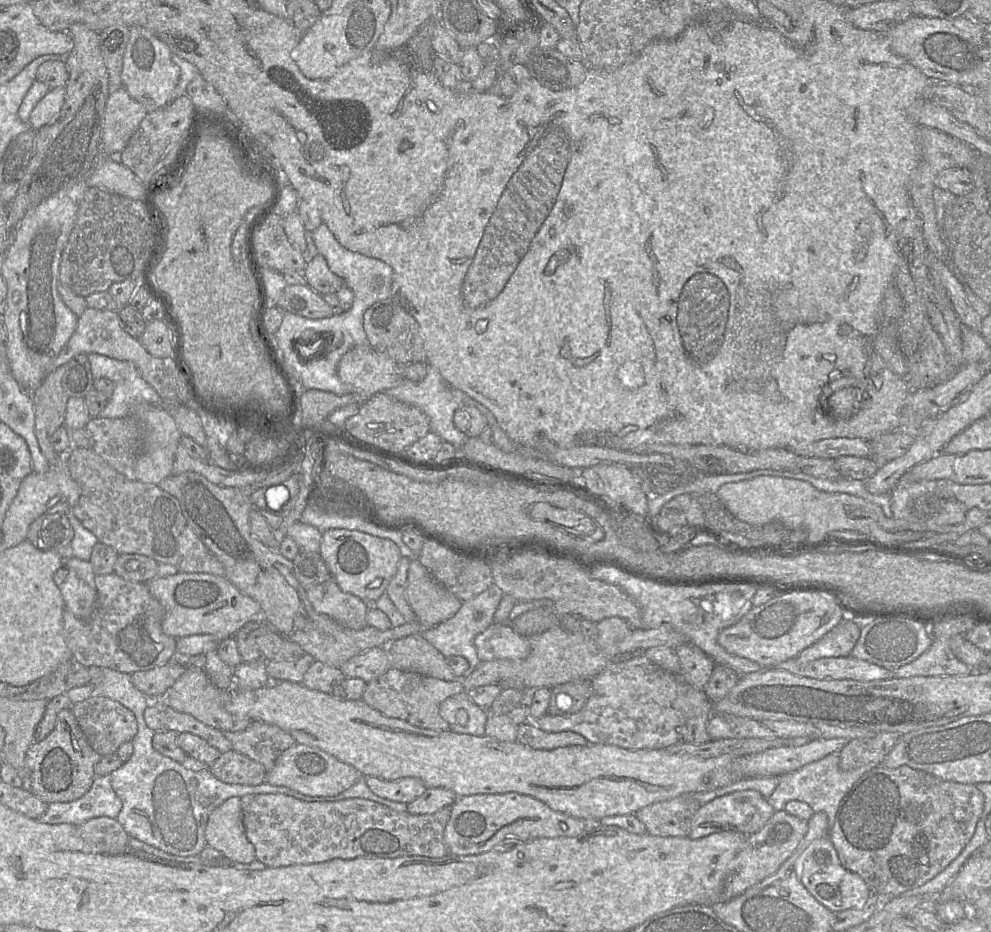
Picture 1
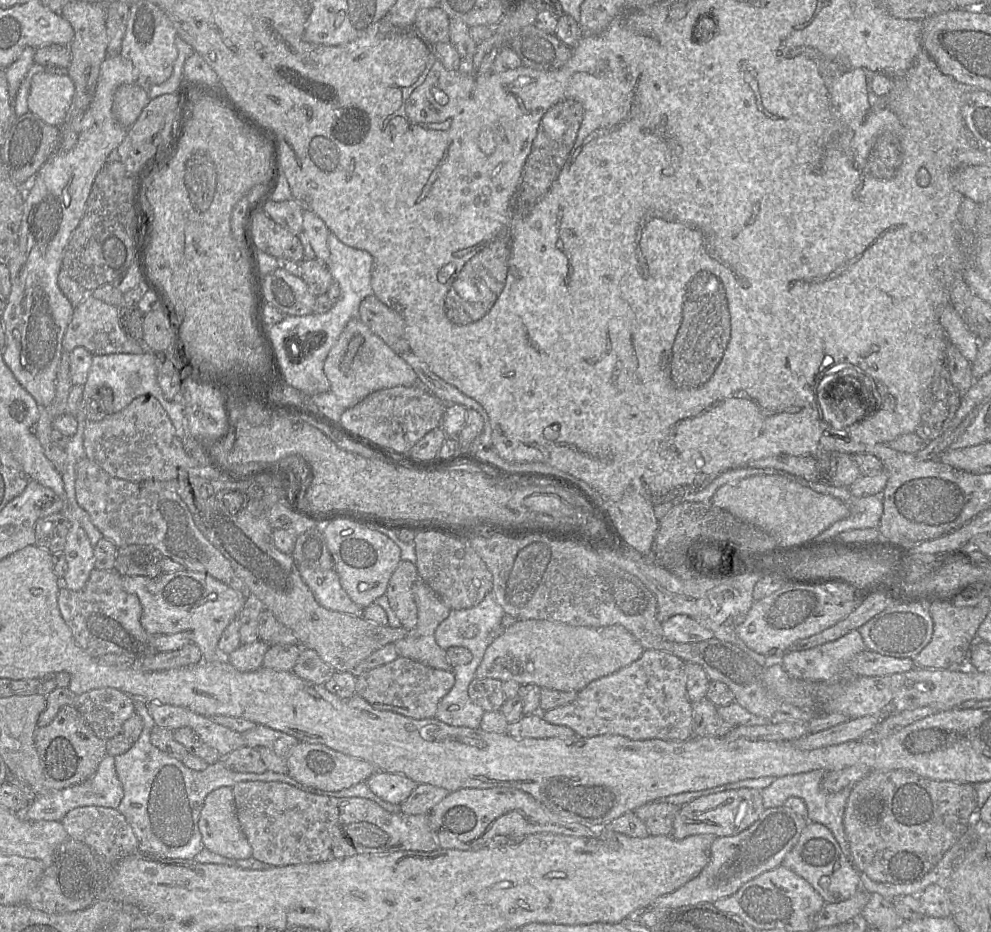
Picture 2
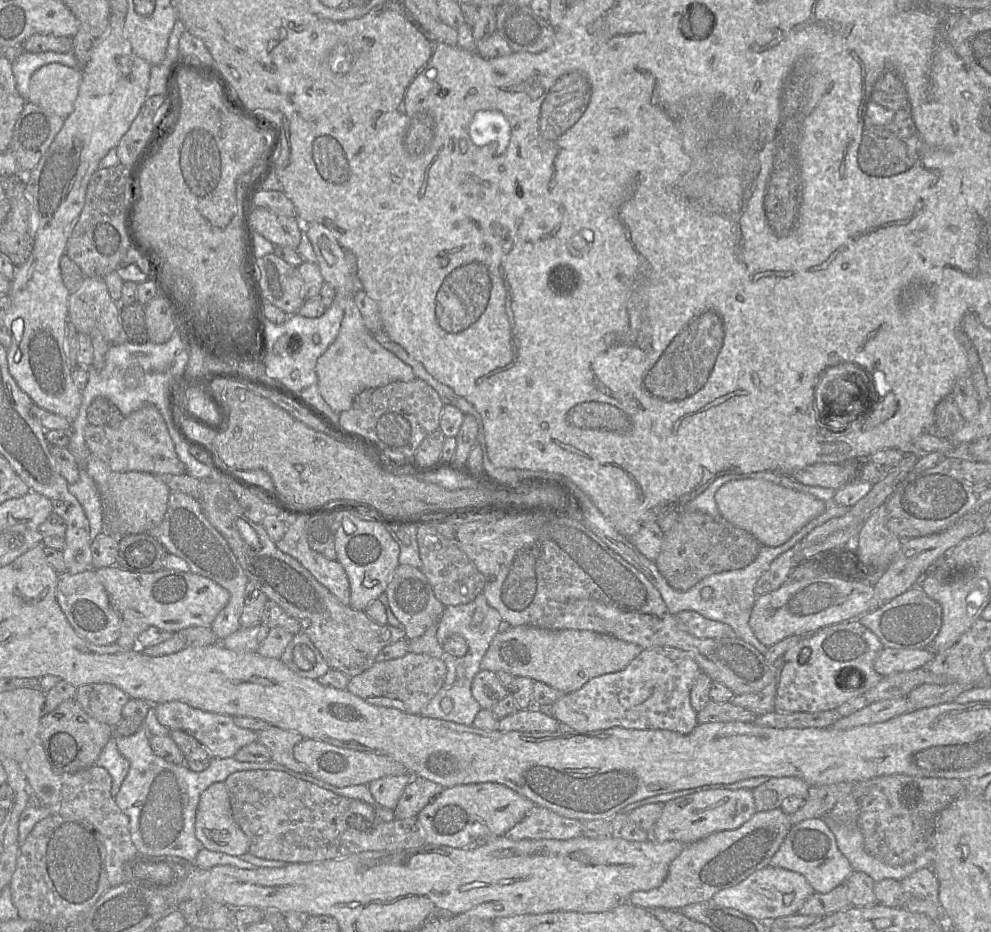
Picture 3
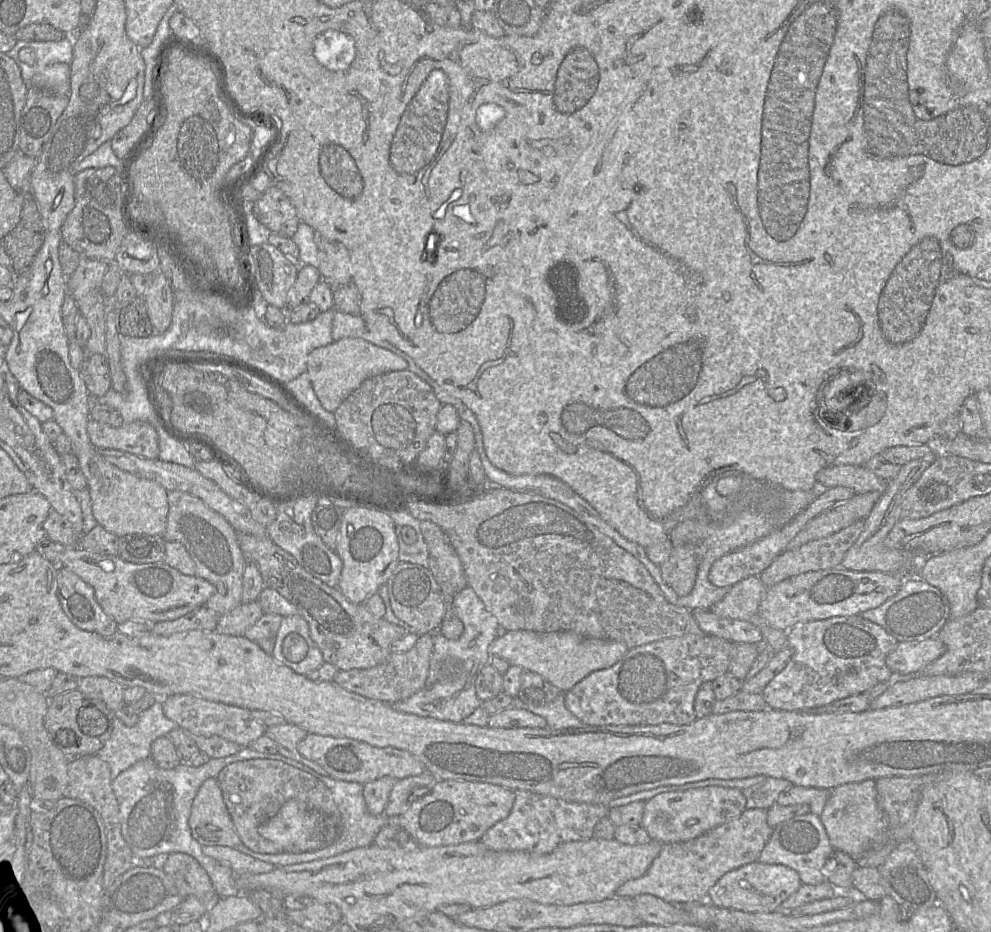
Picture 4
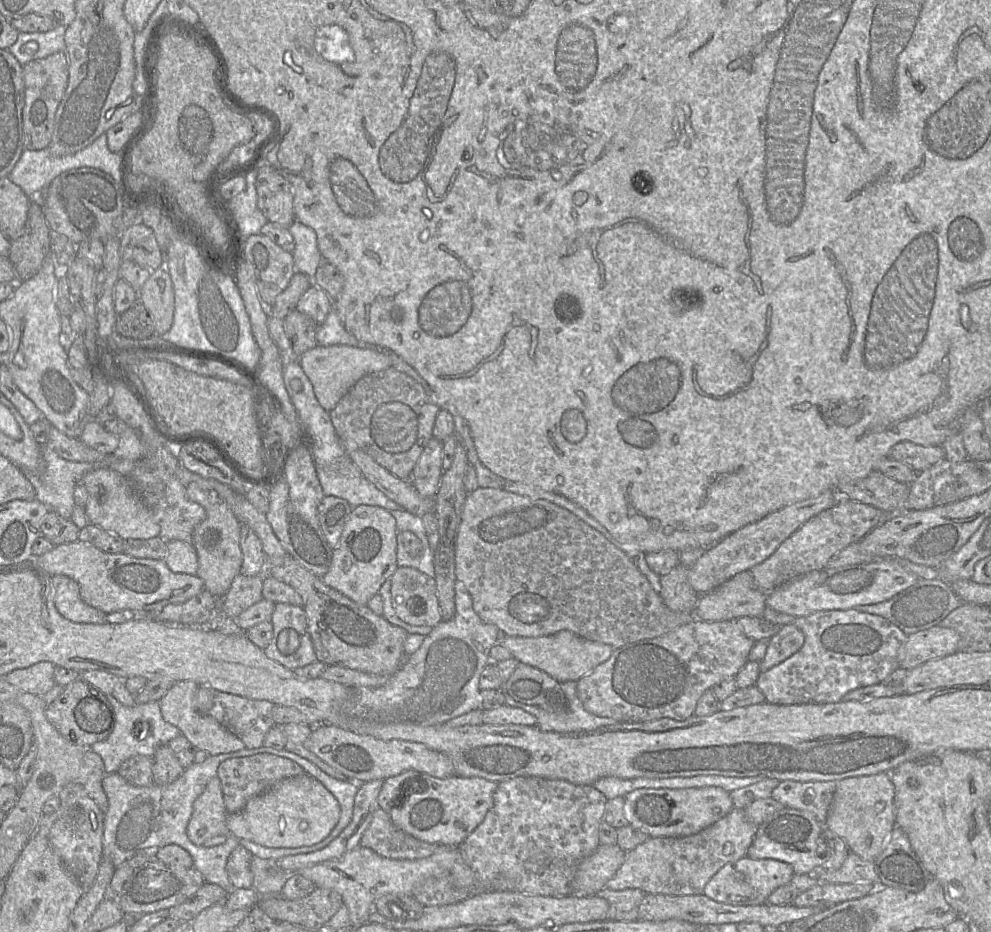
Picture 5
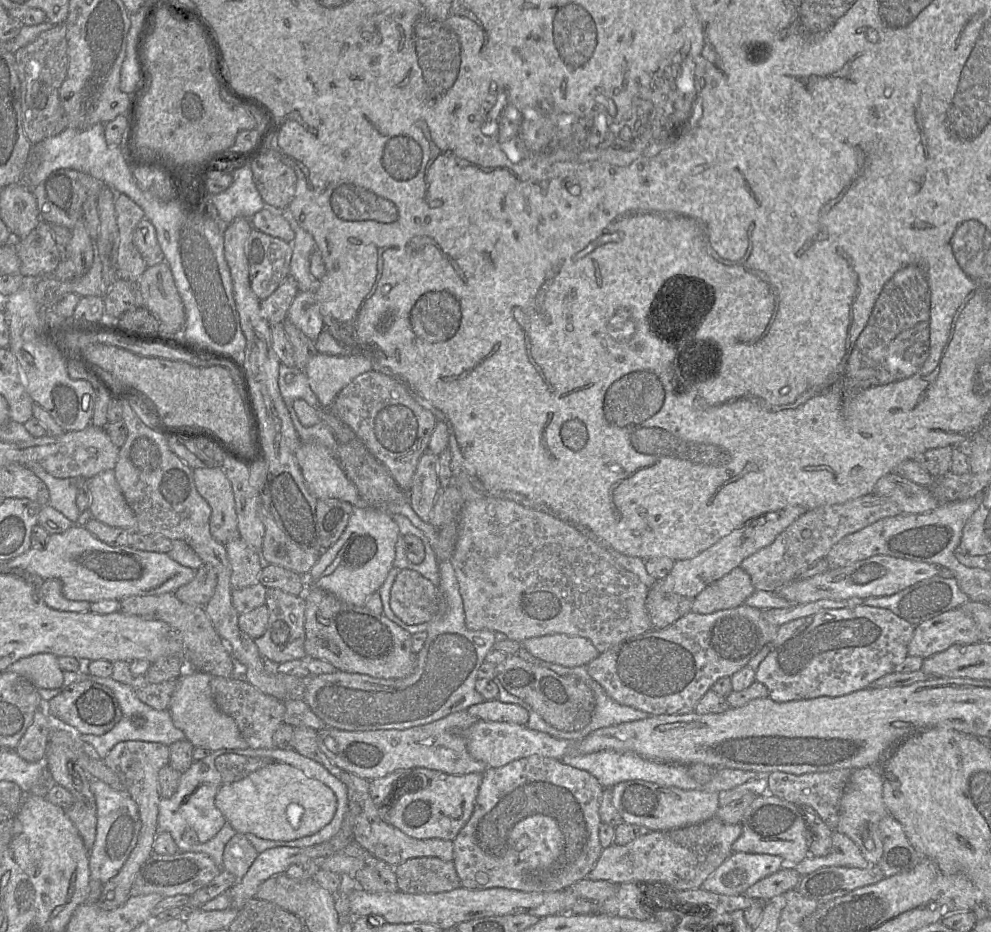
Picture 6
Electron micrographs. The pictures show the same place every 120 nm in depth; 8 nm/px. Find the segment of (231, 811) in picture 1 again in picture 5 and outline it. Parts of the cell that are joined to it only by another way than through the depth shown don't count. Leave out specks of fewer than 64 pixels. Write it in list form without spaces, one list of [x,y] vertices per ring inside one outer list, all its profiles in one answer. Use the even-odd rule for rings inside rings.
[[[216,776],[209,781],[193,803],[187,836],[197,846],[215,836],[228,836],[231,832],[227,827],[226,818],[221,781]]]

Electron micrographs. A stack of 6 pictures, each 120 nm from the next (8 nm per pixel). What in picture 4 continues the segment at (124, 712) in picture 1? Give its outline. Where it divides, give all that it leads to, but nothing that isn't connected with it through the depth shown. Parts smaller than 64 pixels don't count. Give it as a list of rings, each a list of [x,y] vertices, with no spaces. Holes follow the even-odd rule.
[[[103,676],[78,679],[77,689],[88,698],[103,701],[109,710],[116,712],[124,703],[124,686]]]

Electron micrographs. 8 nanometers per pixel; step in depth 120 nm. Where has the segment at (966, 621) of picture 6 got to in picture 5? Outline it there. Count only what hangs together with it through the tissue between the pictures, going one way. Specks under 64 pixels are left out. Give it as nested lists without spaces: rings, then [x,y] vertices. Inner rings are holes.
[[[936,625],[908,635],[900,666],[911,670],[929,660],[957,652],[959,634],[951,628]]]

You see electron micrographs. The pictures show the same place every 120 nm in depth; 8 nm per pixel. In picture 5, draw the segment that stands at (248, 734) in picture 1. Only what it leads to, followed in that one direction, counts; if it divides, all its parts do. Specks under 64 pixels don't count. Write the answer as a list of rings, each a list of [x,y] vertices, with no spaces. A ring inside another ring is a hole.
[[[289,723],[281,726],[286,736],[285,749],[309,760],[333,778],[347,782],[355,782],[352,778],[336,770],[305,747],[305,742],[311,735],[314,726],[301,723]]]

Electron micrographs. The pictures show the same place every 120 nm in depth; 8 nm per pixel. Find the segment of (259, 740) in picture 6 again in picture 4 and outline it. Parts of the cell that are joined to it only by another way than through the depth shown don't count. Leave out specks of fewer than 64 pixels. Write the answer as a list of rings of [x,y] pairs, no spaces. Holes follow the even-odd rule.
[[[190,694],[163,698],[163,713],[189,734],[205,737],[220,736],[242,747],[249,747],[266,732],[267,727],[252,717],[250,710],[235,705],[206,700]]]

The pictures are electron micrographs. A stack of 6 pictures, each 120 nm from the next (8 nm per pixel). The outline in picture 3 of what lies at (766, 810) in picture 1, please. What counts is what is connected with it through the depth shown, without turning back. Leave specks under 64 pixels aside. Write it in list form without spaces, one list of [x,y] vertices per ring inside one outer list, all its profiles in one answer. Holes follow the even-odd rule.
[[[750,789],[704,790],[665,802],[661,815],[650,832],[650,838],[657,842],[676,840],[685,845],[691,844],[715,832],[737,829],[755,812],[754,797]]]

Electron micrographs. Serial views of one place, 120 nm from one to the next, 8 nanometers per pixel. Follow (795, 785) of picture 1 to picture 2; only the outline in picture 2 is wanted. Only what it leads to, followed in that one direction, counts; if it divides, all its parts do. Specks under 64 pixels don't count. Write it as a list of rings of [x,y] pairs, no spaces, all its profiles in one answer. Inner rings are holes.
[[[812,770],[808,772],[790,774],[776,777],[766,788],[760,790],[765,808],[783,806],[789,797],[801,798],[807,807],[808,822],[821,823],[834,835],[840,845],[843,854],[851,861],[851,850],[843,824],[843,817],[847,799],[855,784],[850,784],[836,793],[828,793],[822,788],[822,780],[826,772],[823,770]]]

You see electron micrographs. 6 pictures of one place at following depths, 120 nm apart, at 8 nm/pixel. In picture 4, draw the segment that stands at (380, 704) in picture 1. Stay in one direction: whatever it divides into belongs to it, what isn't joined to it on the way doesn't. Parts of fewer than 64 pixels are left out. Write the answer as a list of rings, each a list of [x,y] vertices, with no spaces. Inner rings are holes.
[[[421,635],[410,650],[390,653],[383,662],[372,668],[339,670],[333,682],[366,698],[394,705],[399,701],[408,699],[425,686],[432,652],[432,635]]]

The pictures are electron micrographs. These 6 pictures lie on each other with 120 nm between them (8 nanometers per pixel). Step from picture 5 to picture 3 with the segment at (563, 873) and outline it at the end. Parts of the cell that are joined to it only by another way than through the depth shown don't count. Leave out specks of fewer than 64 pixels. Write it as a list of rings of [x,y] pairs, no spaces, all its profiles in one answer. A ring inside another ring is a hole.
[[[535,805],[528,814],[504,836],[511,840],[568,840],[582,835],[582,821],[566,818]]]

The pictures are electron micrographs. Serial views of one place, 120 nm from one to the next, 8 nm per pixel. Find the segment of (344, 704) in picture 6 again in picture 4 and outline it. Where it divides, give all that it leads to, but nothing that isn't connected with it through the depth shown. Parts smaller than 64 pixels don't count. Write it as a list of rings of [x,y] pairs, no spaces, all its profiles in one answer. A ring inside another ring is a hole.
[[[469,585],[454,596],[452,611],[463,623],[463,634],[456,640],[445,638],[439,631],[430,634],[433,638],[433,652],[425,686],[408,699],[391,705],[394,709],[421,717],[463,723],[466,717],[482,705],[476,693],[475,679],[479,671],[490,662],[488,649],[496,639],[499,622],[487,611]]]

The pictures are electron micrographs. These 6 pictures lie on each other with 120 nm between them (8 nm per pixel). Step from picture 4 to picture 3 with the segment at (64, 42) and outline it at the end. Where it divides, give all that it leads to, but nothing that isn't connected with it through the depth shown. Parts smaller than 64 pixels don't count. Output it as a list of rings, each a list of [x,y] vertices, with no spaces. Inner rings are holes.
[[[73,48],[69,52],[57,53],[53,51],[32,53],[22,52],[13,62],[13,74],[19,94],[28,101],[29,84],[32,74],[43,65],[58,62],[69,67],[78,67]]]

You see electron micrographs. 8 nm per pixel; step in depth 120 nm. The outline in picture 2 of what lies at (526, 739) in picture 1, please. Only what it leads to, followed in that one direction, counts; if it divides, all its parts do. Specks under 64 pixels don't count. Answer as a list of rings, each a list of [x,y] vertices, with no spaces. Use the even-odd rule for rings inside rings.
[[[541,712],[523,715],[519,720],[510,723],[507,734],[516,738],[550,738],[550,737],[573,737],[575,732],[564,725],[555,725],[547,722]]]

